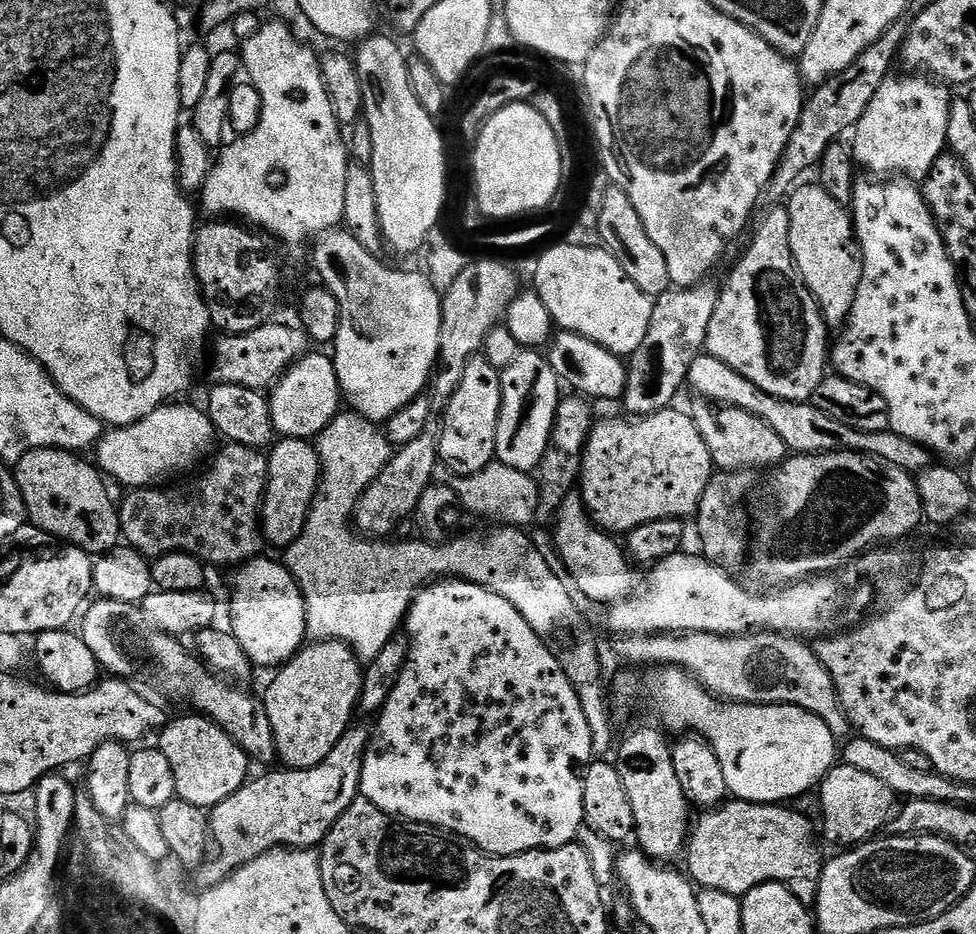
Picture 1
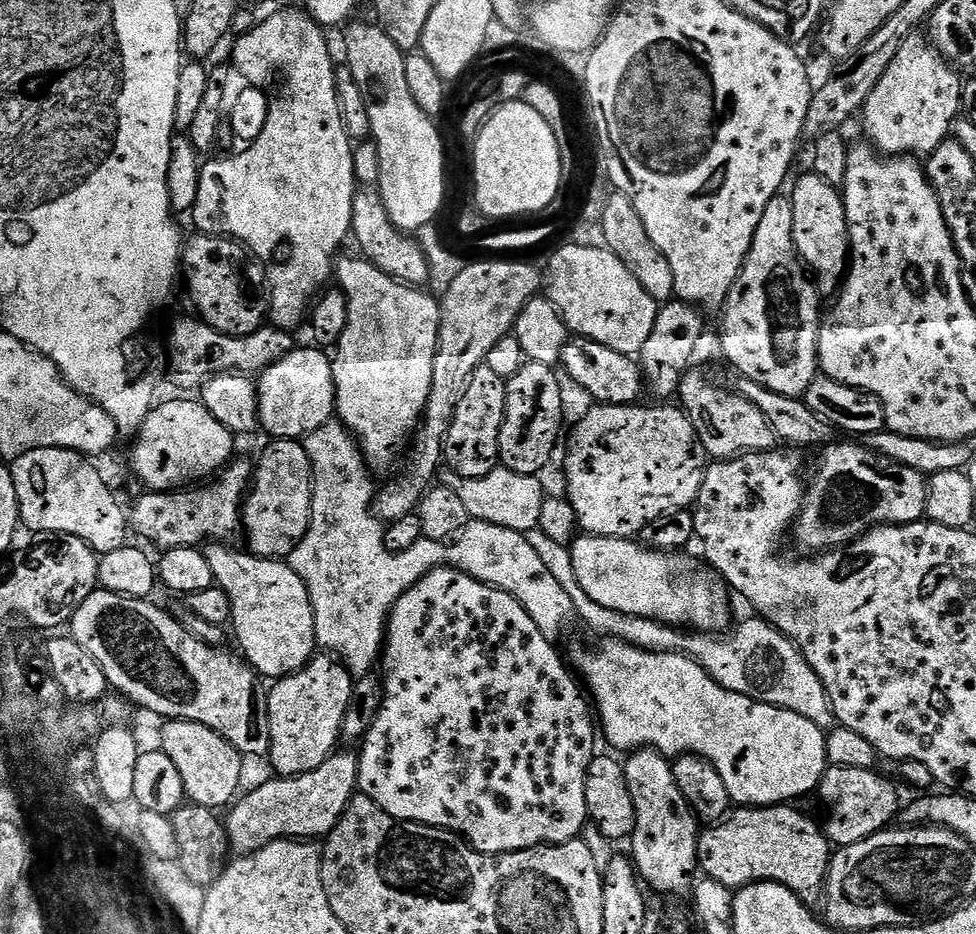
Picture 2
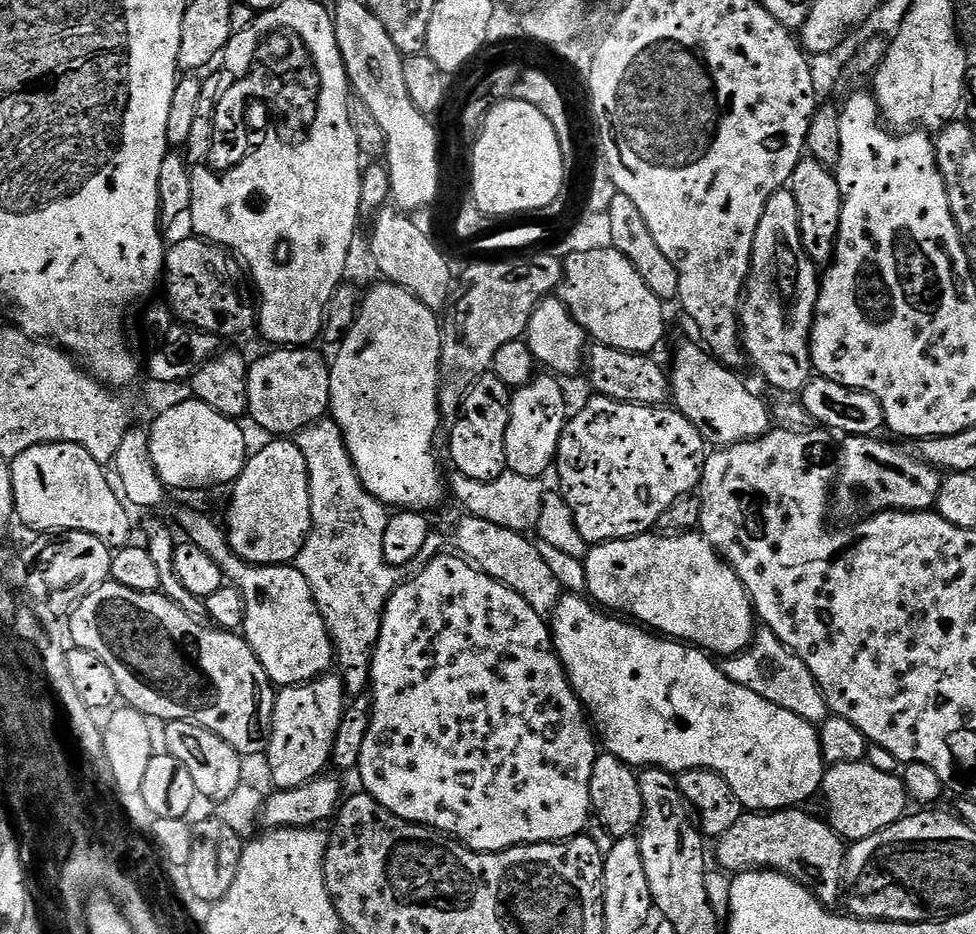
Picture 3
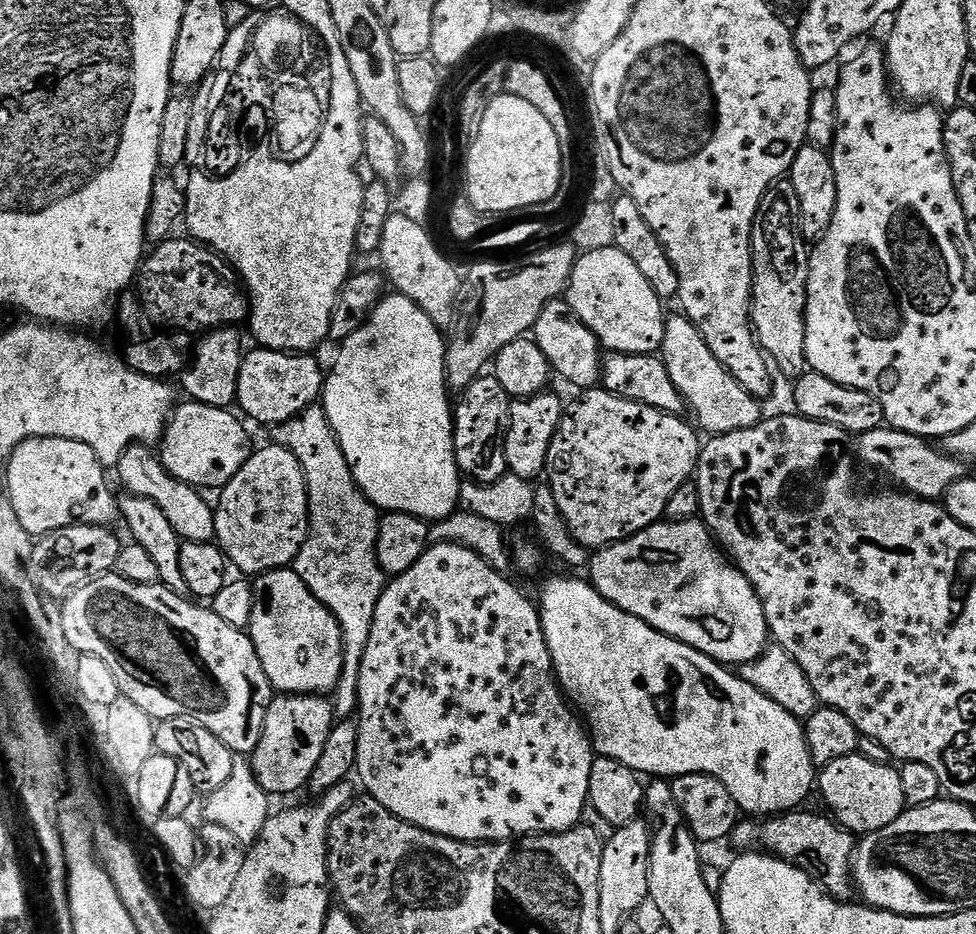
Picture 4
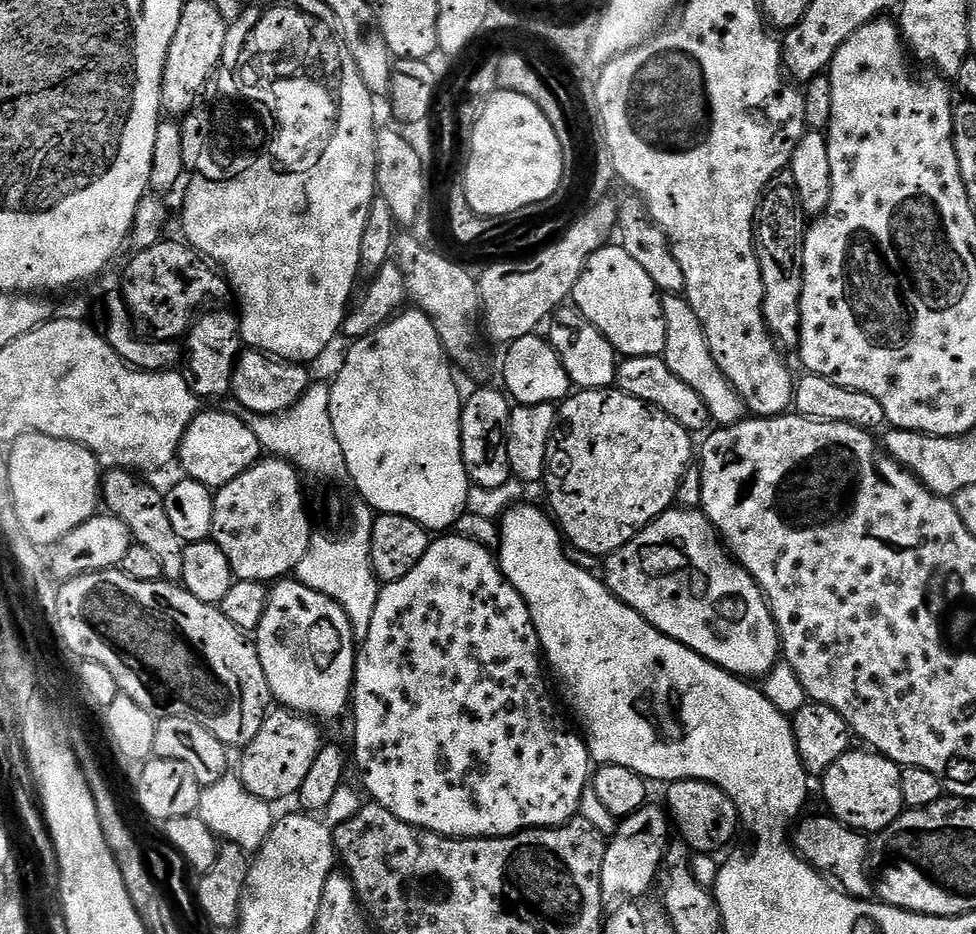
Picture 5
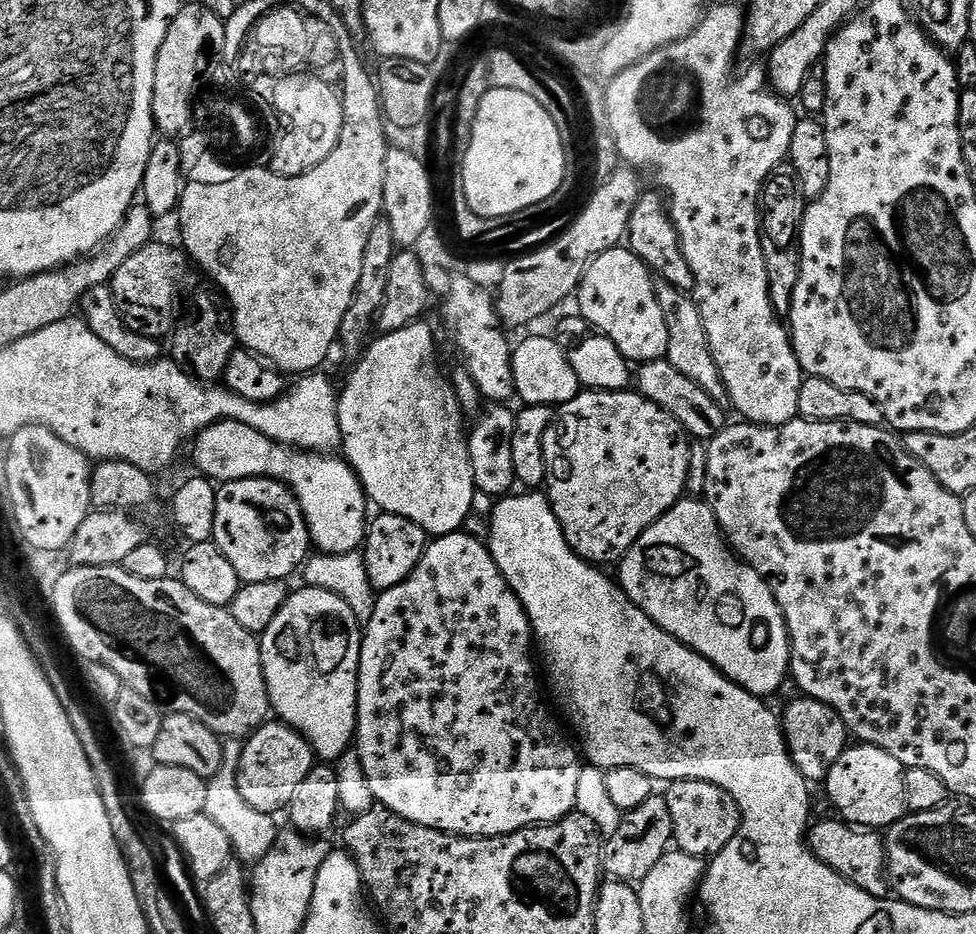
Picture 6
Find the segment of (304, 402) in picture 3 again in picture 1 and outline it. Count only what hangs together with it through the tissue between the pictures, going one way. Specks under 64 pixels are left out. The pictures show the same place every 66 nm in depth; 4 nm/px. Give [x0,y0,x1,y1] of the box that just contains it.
[268,350,341,441]

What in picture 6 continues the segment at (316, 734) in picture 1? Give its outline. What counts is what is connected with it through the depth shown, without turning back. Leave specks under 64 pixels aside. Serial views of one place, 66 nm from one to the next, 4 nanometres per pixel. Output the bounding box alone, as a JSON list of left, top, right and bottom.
[234,722,314,814]

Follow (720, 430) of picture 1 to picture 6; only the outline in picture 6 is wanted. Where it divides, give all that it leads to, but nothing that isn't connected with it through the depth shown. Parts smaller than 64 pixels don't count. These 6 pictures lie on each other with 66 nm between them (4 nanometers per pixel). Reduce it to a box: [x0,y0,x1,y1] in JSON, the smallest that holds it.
[656,280,725,400]

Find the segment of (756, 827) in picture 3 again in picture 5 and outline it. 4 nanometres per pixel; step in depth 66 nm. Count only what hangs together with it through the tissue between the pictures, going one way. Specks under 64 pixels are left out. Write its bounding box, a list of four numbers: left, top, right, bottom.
[794,814,870,898]

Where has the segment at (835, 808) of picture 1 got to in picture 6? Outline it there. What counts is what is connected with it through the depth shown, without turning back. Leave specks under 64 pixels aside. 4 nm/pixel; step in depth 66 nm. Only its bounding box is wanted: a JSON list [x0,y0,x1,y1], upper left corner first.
[822,742,906,830]

